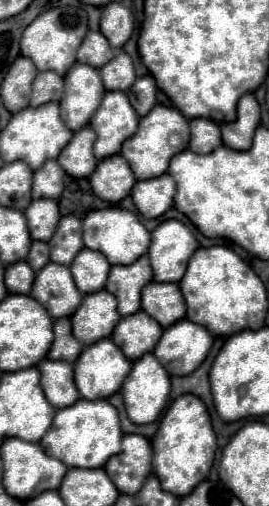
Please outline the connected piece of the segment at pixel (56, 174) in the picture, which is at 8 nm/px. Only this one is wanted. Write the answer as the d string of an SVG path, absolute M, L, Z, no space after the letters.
M53 159L47 161L33 175L33 197L59 199L63 193L63 179L65 179L65 173L57 165L57 161L53 161Z

